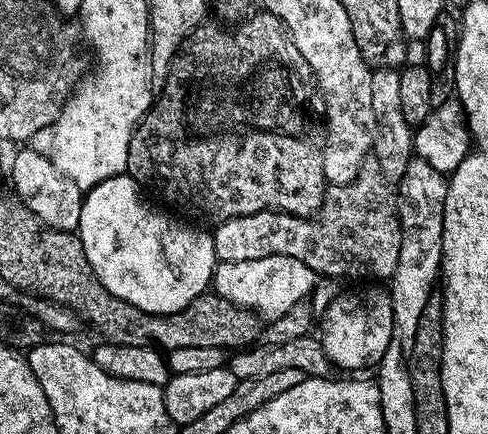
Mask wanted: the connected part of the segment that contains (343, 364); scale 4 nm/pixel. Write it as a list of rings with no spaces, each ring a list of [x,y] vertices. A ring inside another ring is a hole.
[[[389,289],[354,290],[351,294],[338,294],[330,302],[326,315],[321,315],[320,341],[324,352],[342,372],[362,372],[365,366],[377,367],[392,340],[394,317]]]

